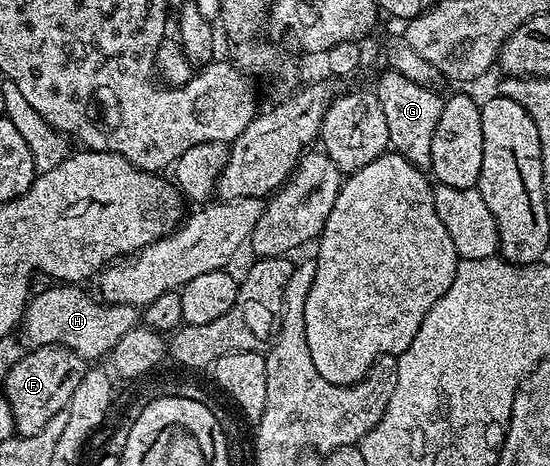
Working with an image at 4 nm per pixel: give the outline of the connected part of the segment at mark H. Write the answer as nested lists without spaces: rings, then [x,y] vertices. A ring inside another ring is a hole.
[[[78,285],[50,286],[54,287],[44,288],[39,295],[38,292],[31,294],[20,324],[25,342],[34,347],[66,347],[83,359],[93,361],[101,355],[102,358],[109,356],[116,341],[139,322],[139,308],[129,307],[126,303],[107,303],[93,294],[90,296]]]

